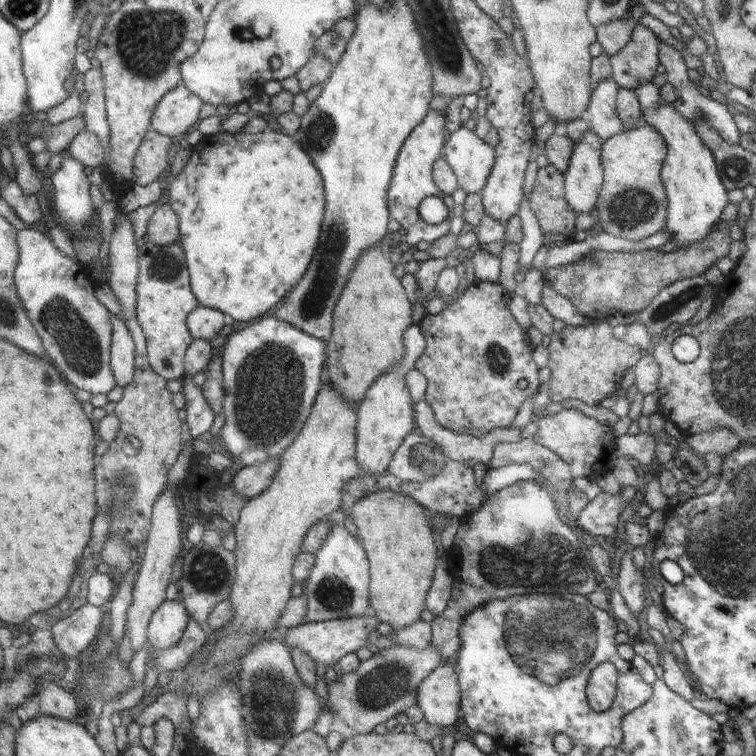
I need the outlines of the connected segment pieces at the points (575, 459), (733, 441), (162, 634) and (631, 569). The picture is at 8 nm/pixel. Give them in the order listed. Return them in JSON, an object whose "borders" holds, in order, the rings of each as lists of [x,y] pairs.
{"borders":[[[[563,409],[556,414],[547,412],[537,417],[536,422],[538,432],[533,436],[534,440],[564,459],[569,464],[574,479],[592,479],[611,469],[612,459],[616,454],[616,438],[612,433],[612,426],[601,424],[578,409]]],[[[712,429],[708,432],[687,436],[684,445],[701,456],[708,453],[731,455],[741,442],[738,433],[732,429],[728,429],[726,432],[722,429]]],[[[181,600],[165,601],[152,613],[147,626],[147,640],[152,649],[167,649],[182,638],[190,613]]],[[[626,551],[620,561],[619,574],[615,576],[619,592],[624,598],[630,612],[637,620],[639,612],[644,609],[644,578],[632,560],[632,551]]]]}

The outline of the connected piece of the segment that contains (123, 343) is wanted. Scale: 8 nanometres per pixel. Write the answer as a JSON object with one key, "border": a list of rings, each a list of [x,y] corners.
{"border":[[[112,315],[111,325],[114,329],[112,368],[115,371],[116,384],[124,388],[133,379],[135,371],[135,344],[128,327],[122,319]]]}

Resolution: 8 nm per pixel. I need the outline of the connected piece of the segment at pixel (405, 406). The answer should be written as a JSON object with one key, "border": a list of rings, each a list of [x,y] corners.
{"border":[[[413,322],[404,331],[403,359],[395,364],[395,367],[388,369],[380,375],[374,383],[368,387],[367,394],[363,396],[362,402],[358,406],[357,424],[357,461],[361,466],[362,473],[386,477],[386,470],[407,438],[413,431],[415,421],[415,410],[412,407],[412,398],[406,387],[404,376],[415,368],[415,363],[423,356],[426,350],[426,336],[420,332],[421,324]]]}

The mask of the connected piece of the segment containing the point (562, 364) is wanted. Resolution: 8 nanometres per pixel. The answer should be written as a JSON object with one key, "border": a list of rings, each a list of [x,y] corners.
{"border":[[[606,320],[582,327],[566,325],[563,330],[553,332],[550,336],[551,341],[546,351],[550,354],[548,366],[551,372],[551,402],[563,403],[576,398],[590,406],[600,405],[604,398],[618,394],[621,380],[627,376],[626,370],[633,368],[642,356],[640,347],[618,340]]]}

